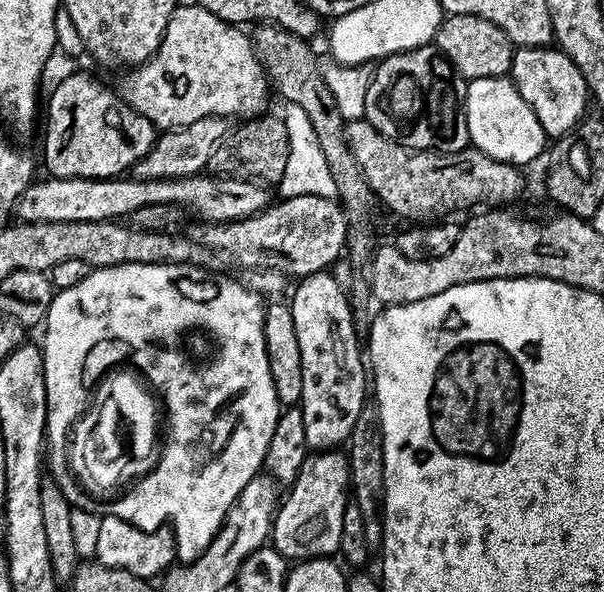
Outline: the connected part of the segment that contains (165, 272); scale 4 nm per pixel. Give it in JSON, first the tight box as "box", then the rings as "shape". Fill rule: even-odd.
{"box":[41,262,281,564],"shape":[[[166,262],[165,264],[121,264],[120,266],[101,266],[92,269],[89,276],[85,276],[85,280],[81,280],[81,284],[73,284],[73,288],[65,288],[58,291],[52,297],[51,306],[47,310],[45,319],[45,327],[47,331],[43,334],[43,342],[41,341],[41,349],[43,351],[43,371],[45,372],[45,388],[47,389],[47,432],[45,442],[48,447],[55,447],[57,451],[65,451],[64,437],[76,425],[77,419],[80,417],[81,408],[89,404],[119,404],[121,410],[115,414],[117,416],[117,462],[113,462],[111,466],[107,466],[107,470],[103,470],[101,474],[95,474],[91,470],[87,470],[87,462],[83,460],[73,460],[73,458],[62,459],[61,464],[63,470],[59,466],[50,467],[54,483],[60,487],[66,487],[70,497],[77,503],[80,510],[92,510],[93,513],[100,516],[112,514],[125,520],[129,524],[133,524],[142,530],[159,530],[166,522],[175,522],[175,530],[173,529],[173,537],[175,539],[175,548],[177,558],[180,563],[186,564],[195,562],[197,556],[201,556],[201,552],[205,552],[205,548],[215,538],[215,533],[223,526],[225,516],[229,512],[229,508],[237,500],[239,493],[245,488],[245,484],[249,484],[249,480],[260,473],[263,465],[263,457],[269,448],[269,440],[273,436],[273,428],[277,428],[277,420],[281,413],[281,407],[277,400],[277,392],[273,388],[273,376],[269,372],[269,356],[265,352],[265,336],[263,335],[263,312],[265,302],[260,295],[254,290],[248,288],[242,281],[234,282],[231,278],[199,278],[201,274],[200,267],[189,266],[185,262]],[[104,339],[125,340],[129,344],[137,344],[138,350],[151,350],[151,378],[155,378],[155,382],[159,382],[159,386],[163,386],[163,390],[167,390],[167,398],[164,399],[154,394],[147,398],[137,386],[135,382],[129,382],[127,388],[123,386],[125,376],[119,380],[113,380],[115,386],[111,384],[111,390],[95,390],[97,385],[97,377],[89,376],[83,386],[83,394],[86,397],[79,397],[79,383],[83,378],[79,375],[79,362],[87,362],[89,355],[93,352],[93,344],[99,344]],[[163,405],[167,406],[167,414],[171,417],[171,427],[167,430],[167,447],[163,450],[163,455],[157,460],[157,438],[162,424],[163,414],[165,412]]]}

